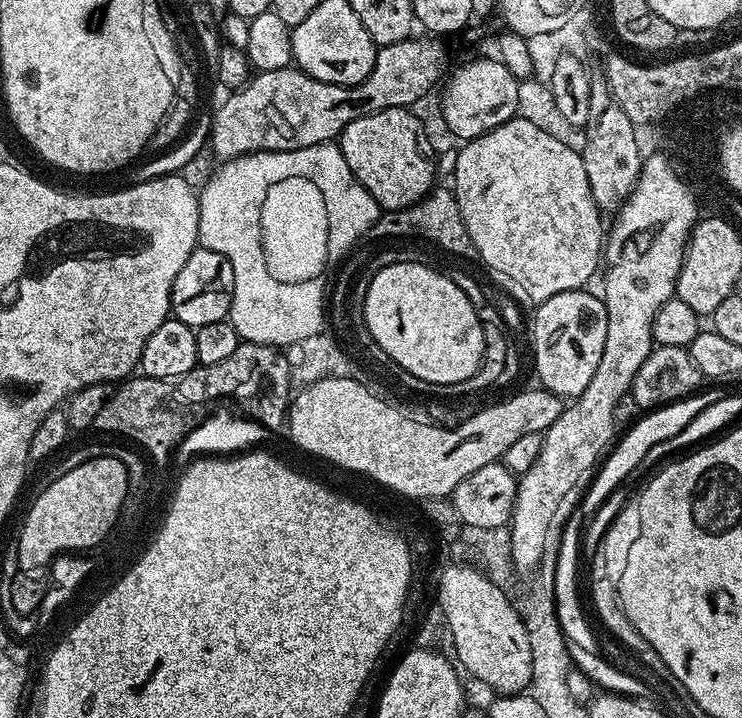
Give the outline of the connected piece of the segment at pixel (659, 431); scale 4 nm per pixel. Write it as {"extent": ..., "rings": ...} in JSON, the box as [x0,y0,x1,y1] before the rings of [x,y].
{"extent":[579,387,726,518],"rings":[[[705,387],[703,390],[687,395],[683,399],[645,411],[625,431],[629,432],[621,440],[619,437],[615,441],[614,447],[603,457],[602,463],[595,469],[594,475],[591,477],[591,480],[593,479],[592,485],[589,486],[588,493],[585,494],[584,501],[580,504],[581,514],[579,513],[579,515],[581,517],[591,518],[598,510],[598,506],[602,506],[606,497],[617,491],[624,479],[627,481],[631,477],[634,466],[638,466],[638,462],[642,462],[642,458],[646,458],[650,446],[658,446],[658,442],[666,442],[666,438],[674,438],[674,434],[678,434],[678,430],[682,430],[682,426],[690,426],[690,422],[694,422],[694,418],[698,418],[698,414],[702,414],[702,410],[706,410],[706,406],[714,406],[714,402],[718,402],[726,394],[725,389],[720,389],[723,387],[708,387],[712,388],[706,389],[707,387]]]}

